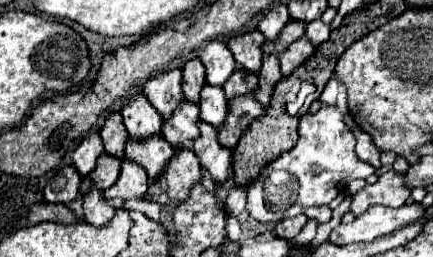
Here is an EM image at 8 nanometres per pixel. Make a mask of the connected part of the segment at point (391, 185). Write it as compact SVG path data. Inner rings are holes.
M388 170L386 174L382 174L378 178L376 184L366 186L364 190L360 190L354 196L352 212L354 212L354 216L360 216L364 210L368 210L374 204L398 208L398 206L406 204L406 200L410 198L410 192L412 190L404 184L404 174Z

